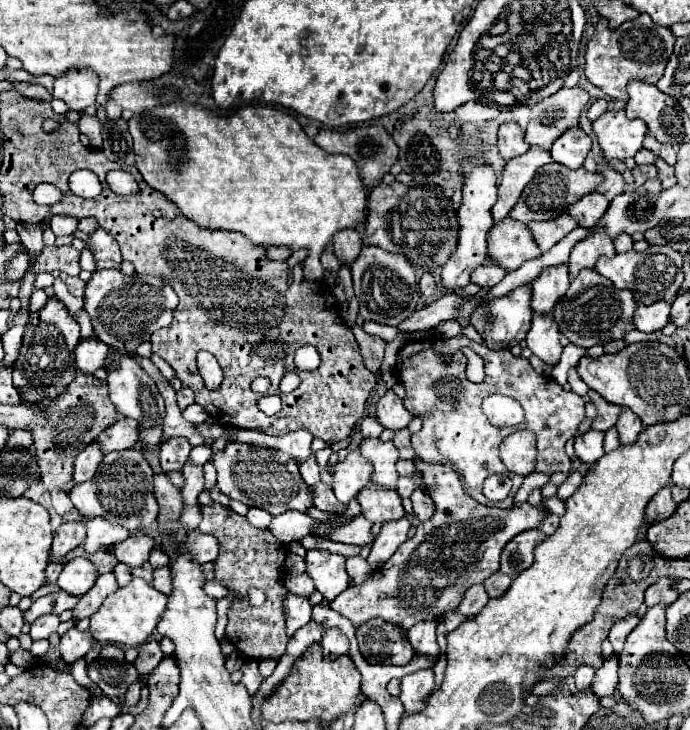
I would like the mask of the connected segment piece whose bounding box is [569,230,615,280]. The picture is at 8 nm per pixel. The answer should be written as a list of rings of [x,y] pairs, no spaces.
[[[595,230],[587,238],[583,238],[579,244],[573,246],[571,256],[569,256],[569,272],[571,280],[583,270],[583,268],[593,268],[599,256],[613,258],[615,256],[615,244],[613,238],[607,236],[605,230]]]

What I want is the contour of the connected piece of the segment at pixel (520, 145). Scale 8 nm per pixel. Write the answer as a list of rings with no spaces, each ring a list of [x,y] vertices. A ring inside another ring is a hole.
[[[517,122],[501,124],[497,148],[499,148],[499,154],[505,160],[521,156],[521,154],[525,154],[529,150],[529,144],[523,140],[523,130],[521,130],[521,126]]]

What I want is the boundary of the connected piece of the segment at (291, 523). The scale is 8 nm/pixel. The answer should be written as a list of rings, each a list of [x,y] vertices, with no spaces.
[[[289,510],[281,516],[275,516],[269,524],[269,530],[281,544],[291,544],[303,536],[309,536],[309,528],[313,522],[315,520],[309,518],[305,512]]]

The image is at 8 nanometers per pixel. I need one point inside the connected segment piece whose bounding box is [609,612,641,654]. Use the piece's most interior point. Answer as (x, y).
(622, 629)

